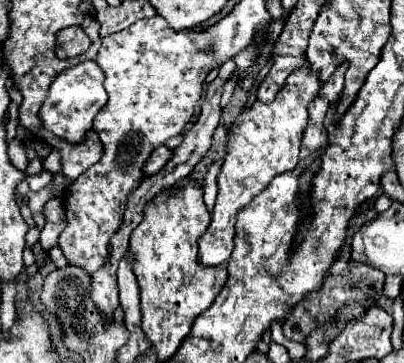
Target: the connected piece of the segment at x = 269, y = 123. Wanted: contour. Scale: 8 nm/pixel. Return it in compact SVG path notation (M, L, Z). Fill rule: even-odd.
M309 62L297 72L289 74L285 86L277 92L277 98L269 104L255 100L251 106L243 108L237 120L231 124L225 140L223 166L217 176L219 192L213 208L211 224L199 240L199 260L207 266L221 266L231 256L231 242L235 238L235 216L249 202L247 198L257 196L269 186L273 176L279 172L293 170L299 162L301 136L307 126L307 104L315 98L321 88L317 72L309 72Z

